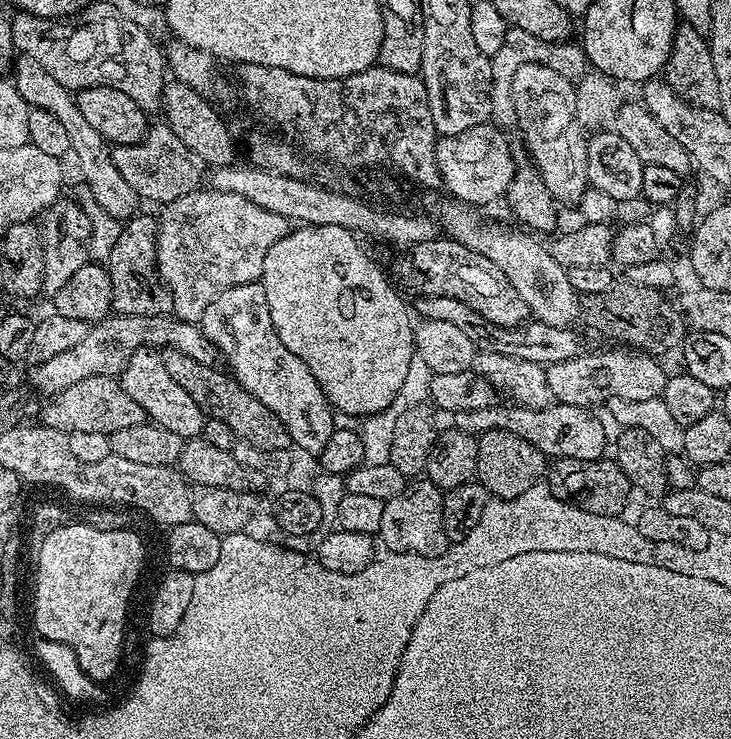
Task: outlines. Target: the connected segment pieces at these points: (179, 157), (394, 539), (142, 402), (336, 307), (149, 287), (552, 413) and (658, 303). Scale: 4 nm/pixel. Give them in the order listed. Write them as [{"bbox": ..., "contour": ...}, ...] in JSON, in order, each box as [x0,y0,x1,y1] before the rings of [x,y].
[{"bbox":[112,123,206,206],"contour":[[[153,123],[148,133],[137,144],[117,144],[112,148],[114,166],[118,166],[118,172],[136,192],[141,201],[153,200],[157,206],[163,206],[182,198],[186,194],[197,191],[200,184],[205,183],[206,165],[174,130],[163,123]]]},{"bbox":[378,478,450,556],"contour":[[[416,478],[411,482],[405,483],[404,489],[402,490],[402,494],[396,495],[395,498],[390,498],[389,500],[384,501],[384,509],[382,510],[382,526],[380,527],[380,531],[378,533],[379,539],[382,541],[384,539],[384,544],[386,546],[385,549],[389,553],[395,552],[405,552],[406,554],[418,554],[424,556],[440,556],[442,553],[447,551],[450,545],[450,541],[446,538],[446,530],[442,526],[442,502],[444,501],[444,492],[436,485],[433,484],[431,480],[427,478]]]},{"bbox":[118,348,206,438],"contour":[[[139,348],[118,379],[126,394],[130,394],[130,398],[134,398],[138,406],[142,406],[145,417],[151,423],[162,426],[162,430],[171,430],[185,438],[196,438],[203,433],[206,419],[203,410],[198,402],[194,402],[194,398],[190,398],[190,394],[186,394],[186,390],[182,390],[182,386],[178,386],[178,382],[174,382],[159,351]]]},{"bbox":[262,224,414,418],"contour":[[[310,224],[293,227],[281,240],[274,242],[274,246],[270,246],[270,254],[266,254],[264,263],[262,283],[266,290],[266,303],[270,305],[270,318],[274,322],[274,330],[278,330],[278,338],[282,338],[282,346],[286,346],[286,350],[290,350],[290,354],[298,354],[298,358],[302,358],[302,362],[306,362],[310,374],[314,374],[318,386],[322,386],[329,404],[337,413],[345,412],[348,416],[363,418],[386,410],[386,406],[390,406],[390,402],[394,402],[394,397],[402,387],[402,382],[406,378],[406,370],[410,370],[410,362],[414,355],[414,320],[410,315],[409,305],[408,308],[404,305],[403,298],[405,299],[405,297],[394,287],[393,281],[386,275],[385,269],[383,272],[364,253],[364,248],[359,242],[361,243],[353,233],[347,232],[342,226]]]},{"bbox":[106,214,172,316],"contour":[[[137,214],[123,221],[112,251],[106,257],[106,267],[112,287],[112,312],[117,316],[167,316],[172,311],[172,295],[156,269],[155,215]]]},{"bbox":[454,402,610,460],"contour":[[[553,402],[548,408],[532,409],[521,406],[457,412],[454,416],[455,427],[463,432],[479,434],[486,430],[505,428],[530,442],[546,458],[578,458],[579,460],[598,460],[605,455],[604,447],[609,447],[610,437],[604,433],[604,421],[595,411],[578,405],[566,405]]]},{"bbox":[580,282,686,354],"contour":[[[616,282],[610,290],[601,290],[598,294],[586,294],[580,296],[580,315],[583,323],[588,323],[600,336],[606,336],[610,340],[618,340],[619,345],[629,349],[639,350],[641,353],[661,354],[671,348],[679,349],[686,339],[686,321],[683,312],[675,303],[668,301],[669,297],[663,292],[653,288],[643,288],[637,284]]]}]

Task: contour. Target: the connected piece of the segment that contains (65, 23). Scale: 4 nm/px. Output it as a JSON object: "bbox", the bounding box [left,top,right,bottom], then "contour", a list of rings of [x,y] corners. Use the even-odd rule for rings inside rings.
{"bbox":[11,2,166,114],"contour":[[[92,2],[83,12],[67,18],[43,20],[29,12],[17,11],[11,17],[11,21],[17,53],[34,58],[34,62],[38,62],[38,66],[42,66],[46,74],[51,74],[58,82],[62,82],[62,86],[70,90],[79,90],[105,84],[114,90],[122,90],[122,94],[130,94],[130,98],[134,98],[134,102],[138,102],[138,106],[144,112],[152,114],[155,113],[155,108],[157,111],[161,107],[166,87],[165,53],[156,45],[156,40],[147,27],[126,18],[121,10],[116,10],[114,6],[105,2]]]}

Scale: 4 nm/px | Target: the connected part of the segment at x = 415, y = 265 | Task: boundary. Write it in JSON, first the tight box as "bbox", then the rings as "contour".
{"bbox":[390,238,529,328],"contour":[[[433,238],[421,244],[409,244],[401,252],[404,253],[392,264],[392,272],[390,268],[390,276],[405,293],[413,292],[416,298],[458,298],[458,302],[466,302],[470,310],[503,328],[519,328],[529,319],[526,302],[522,302],[510,278],[506,278],[506,274],[498,270],[498,266],[494,266],[486,254],[478,254],[451,238]]]}

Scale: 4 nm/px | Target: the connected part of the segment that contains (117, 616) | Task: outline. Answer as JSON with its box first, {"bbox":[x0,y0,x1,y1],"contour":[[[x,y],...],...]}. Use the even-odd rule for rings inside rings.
{"bbox":[36,522,144,682],"contour":[[[69,522],[62,525],[61,528],[50,534],[47,543],[42,546],[42,555],[40,556],[40,585],[36,588],[37,610],[36,615],[40,620],[40,632],[47,632],[47,637],[54,642],[65,643],[77,656],[82,670],[90,679],[97,682],[107,682],[112,675],[120,668],[120,651],[124,648],[124,623],[128,620],[128,603],[132,600],[132,591],[136,588],[136,583],[140,580],[140,567],[144,564],[144,544],[138,537],[132,533],[132,530],[98,530],[93,526],[84,524],[73,524]]]}

